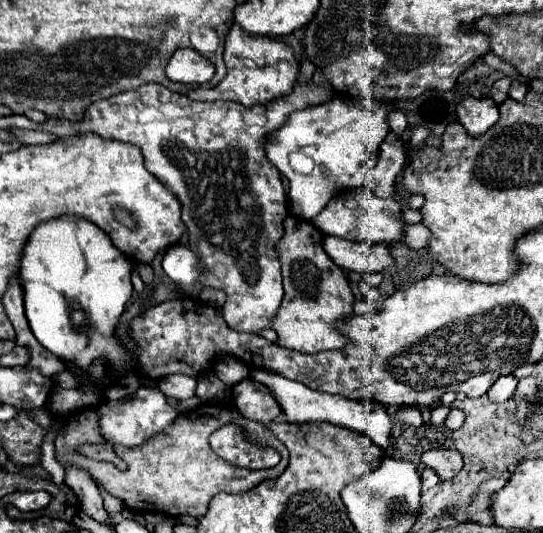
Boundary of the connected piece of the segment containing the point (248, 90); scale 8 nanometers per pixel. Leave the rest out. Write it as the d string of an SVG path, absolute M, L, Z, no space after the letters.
M233 25L225 39L223 61L227 67L225 79L213 89L193 89L187 93L195 101L237 101L243 107L253 107L257 103L265 105L277 97L293 91L299 77L299 63L289 45L271 37L249 37L239 25Z

